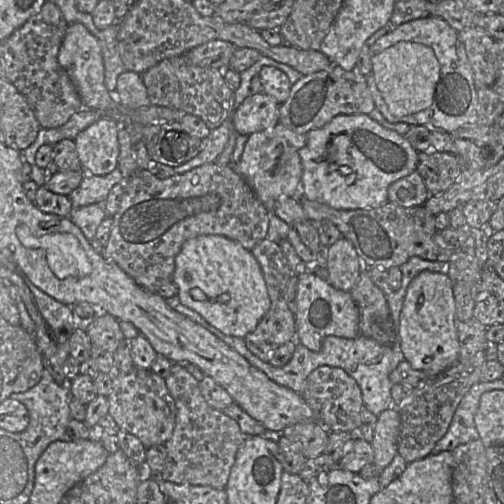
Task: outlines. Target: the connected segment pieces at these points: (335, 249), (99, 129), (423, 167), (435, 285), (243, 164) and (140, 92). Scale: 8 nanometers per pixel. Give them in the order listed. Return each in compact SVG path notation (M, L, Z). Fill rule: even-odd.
M345 237L325 249L323 261L328 281L335 288L348 292L357 283L364 266L353 244Z
M101 117L74 139L79 160L86 173L105 176L118 166L120 124Z
M419 152L416 171L421 175L430 195L449 189L463 169L460 158L447 152Z
M421 271L408 286L399 317L399 343L404 359L412 368L437 377L458 361L456 305L447 274Z
M281 123L248 136L240 161L233 166L268 212L273 211L278 199L300 194L303 167L299 150L306 142L307 135L296 133Z
M125 71L119 75L116 85L116 99L130 109L150 106L147 89L141 74Z

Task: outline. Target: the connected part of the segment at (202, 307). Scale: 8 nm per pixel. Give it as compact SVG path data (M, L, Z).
M199 235L188 239L182 246L180 252L175 258L175 270L172 276L172 282L177 286L177 296L180 302L188 308L199 313L211 326L215 327L228 336L245 338L245 336L254 331L260 320L267 313L271 306L271 300L267 291L265 279L261 267L253 256L251 250L244 248L240 243L221 235Z

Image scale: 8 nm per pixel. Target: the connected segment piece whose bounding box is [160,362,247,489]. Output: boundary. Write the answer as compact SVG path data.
M174 362L164 379L175 401L177 416L173 434L165 443L167 457L160 477L175 484L225 489L236 453L247 436L235 420L206 402L201 393L200 382L183 364Z

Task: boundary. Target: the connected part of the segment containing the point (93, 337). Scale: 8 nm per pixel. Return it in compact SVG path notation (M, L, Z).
M100 314L85 330L89 336L92 346L99 347L110 353L126 341L120 328L120 321L110 314Z

